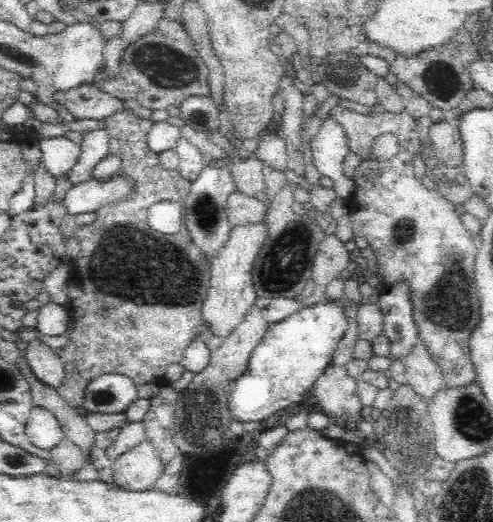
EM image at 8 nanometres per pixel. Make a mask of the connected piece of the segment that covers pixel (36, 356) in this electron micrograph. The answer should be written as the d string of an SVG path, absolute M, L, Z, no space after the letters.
M36 333L36 337L26 341L26 349L23 351L39 379L53 387L60 383L60 379L64 377L62 360L55 349L44 343L40 333Z

